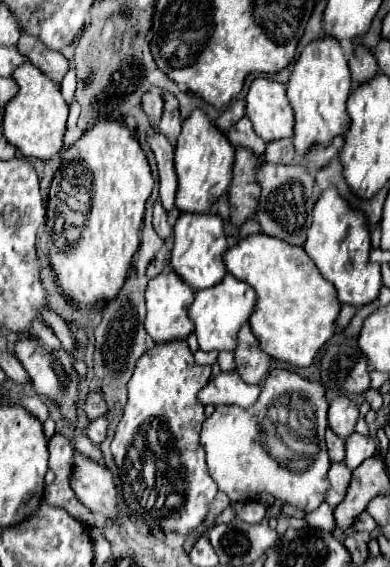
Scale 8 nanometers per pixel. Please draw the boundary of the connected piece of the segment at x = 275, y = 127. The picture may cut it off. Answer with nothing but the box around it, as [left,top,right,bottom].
[246,77,294,143]

